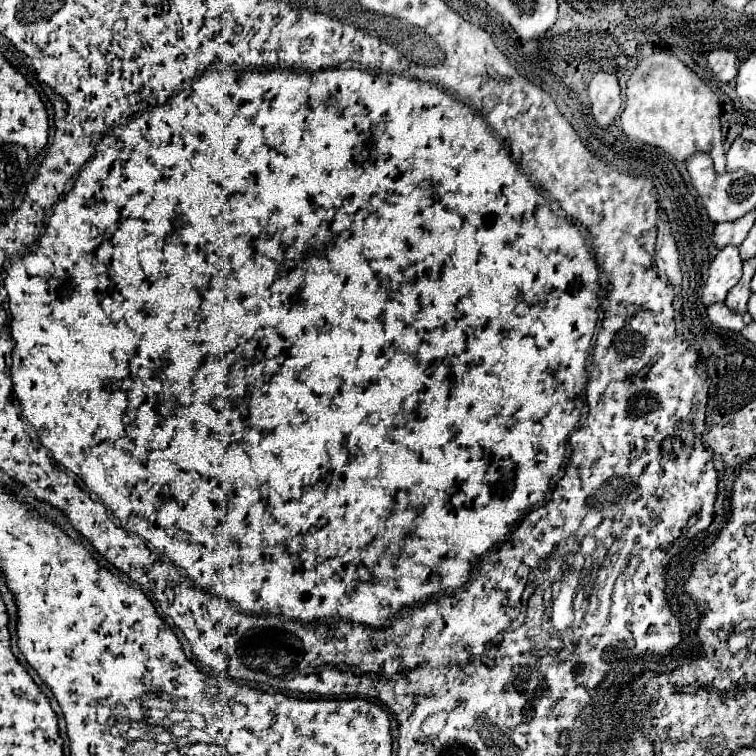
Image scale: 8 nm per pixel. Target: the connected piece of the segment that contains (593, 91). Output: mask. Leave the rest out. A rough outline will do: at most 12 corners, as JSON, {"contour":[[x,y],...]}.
{"contour":[[613,73],[589,81],[591,111],[599,127],[611,125],[621,107]]}

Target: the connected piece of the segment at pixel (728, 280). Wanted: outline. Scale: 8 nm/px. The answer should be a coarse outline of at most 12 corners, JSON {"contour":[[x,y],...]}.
{"contour":[[723,247],[709,265],[703,303],[725,301],[741,279],[739,247]]}

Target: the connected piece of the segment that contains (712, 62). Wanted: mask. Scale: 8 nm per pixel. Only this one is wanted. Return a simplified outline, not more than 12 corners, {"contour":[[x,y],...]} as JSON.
{"contour":[[715,49],[707,55],[713,75],[729,83],[741,61],[733,51]]}

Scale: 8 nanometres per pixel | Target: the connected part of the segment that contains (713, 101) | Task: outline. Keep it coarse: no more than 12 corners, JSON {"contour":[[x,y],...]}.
{"contour":[[665,51],[627,81],[621,127],[725,171],[719,97]]}

